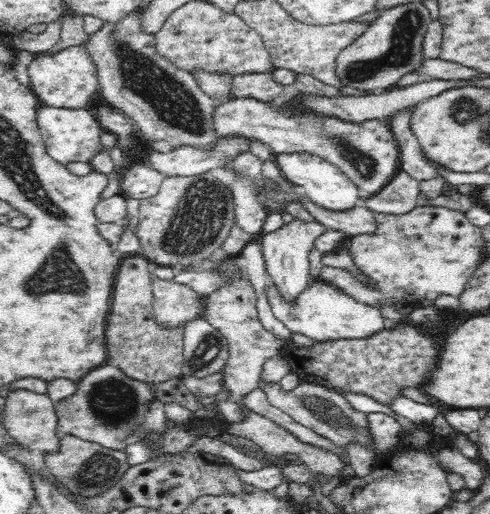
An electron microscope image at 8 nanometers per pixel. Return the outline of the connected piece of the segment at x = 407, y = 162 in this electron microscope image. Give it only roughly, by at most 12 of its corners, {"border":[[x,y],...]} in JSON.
{"border":[[416,104],[399,108],[390,129],[403,171],[420,182],[440,174],[411,130]]}

